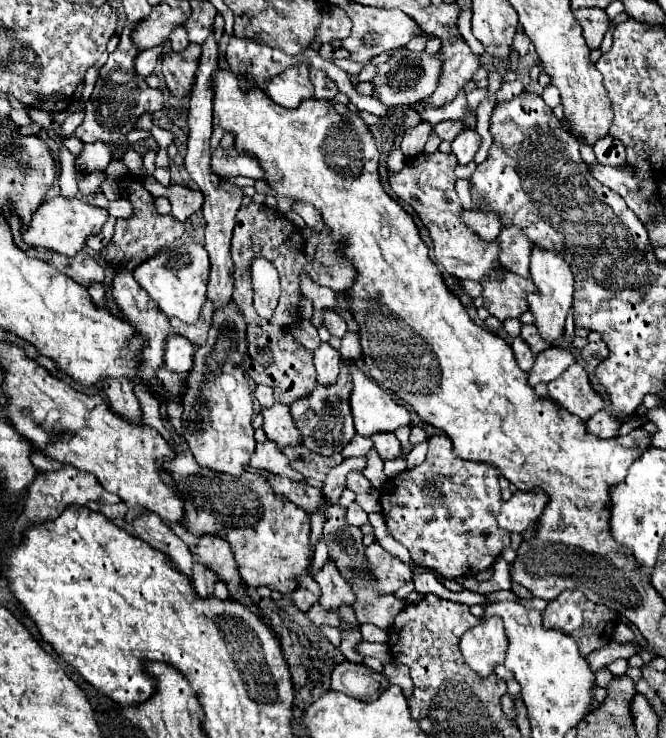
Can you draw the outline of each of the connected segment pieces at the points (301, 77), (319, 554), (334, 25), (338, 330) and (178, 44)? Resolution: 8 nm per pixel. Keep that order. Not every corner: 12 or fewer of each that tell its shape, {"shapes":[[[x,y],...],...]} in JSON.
{"shapes":[[[290,66],[264,92],[294,108],[314,96],[308,66]],[[324,542],[314,548],[310,576],[314,576],[328,560]],[[324,4],[318,42],[350,34],[350,18],[340,6]],[[322,310],[322,320],[332,336],[346,334],[346,322],[334,310]],[[174,26],[170,34],[172,50],[188,46],[188,34],[180,26]]]}

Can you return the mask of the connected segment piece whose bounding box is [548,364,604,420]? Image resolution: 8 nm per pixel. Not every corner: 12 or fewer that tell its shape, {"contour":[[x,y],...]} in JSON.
{"contour":[[580,364],[548,382],[548,394],[588,420],[604,408]]}

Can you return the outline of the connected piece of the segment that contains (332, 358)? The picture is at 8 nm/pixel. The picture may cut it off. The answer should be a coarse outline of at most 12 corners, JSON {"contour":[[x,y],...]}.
{"contour":[[328,342],[314,350],[316,380],[328,386],[340,372],[342,356]]}

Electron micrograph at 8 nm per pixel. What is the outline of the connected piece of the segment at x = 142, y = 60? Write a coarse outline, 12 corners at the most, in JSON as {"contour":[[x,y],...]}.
{"contour":[[160,48],[144,50],[136,56],[136,74],[146,78],[154,72]]}

